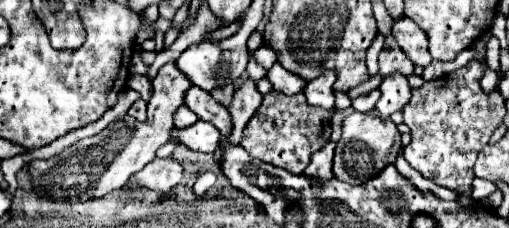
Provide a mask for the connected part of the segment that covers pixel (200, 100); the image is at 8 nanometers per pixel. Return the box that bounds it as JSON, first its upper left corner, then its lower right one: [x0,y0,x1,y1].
[184,86,232,138]

